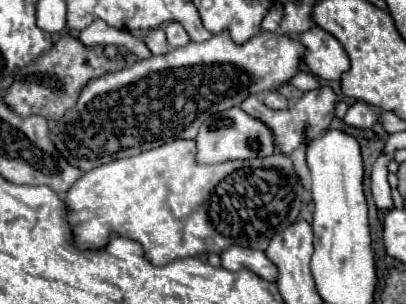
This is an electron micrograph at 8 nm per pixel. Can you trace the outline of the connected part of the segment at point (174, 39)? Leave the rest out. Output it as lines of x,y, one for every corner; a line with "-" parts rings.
168,23
168,27
164,29
166,31
166,39
168,39
168,45
174,49
176,45
186,45
190,41
188,33
184,33
184,27
182,25
176,25
176,23

